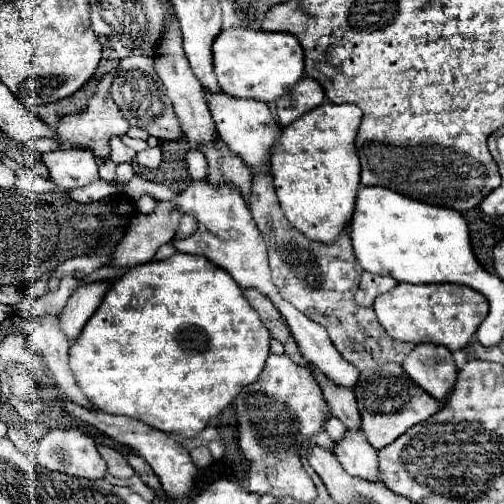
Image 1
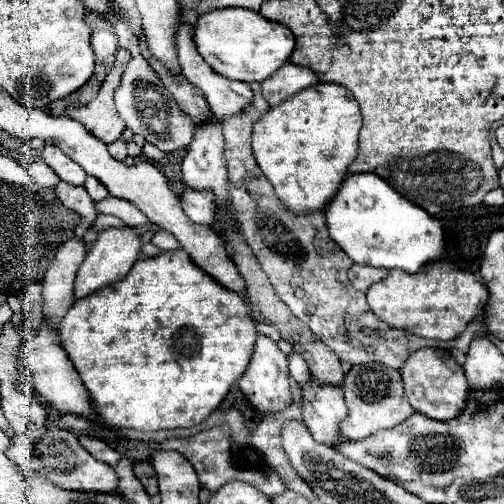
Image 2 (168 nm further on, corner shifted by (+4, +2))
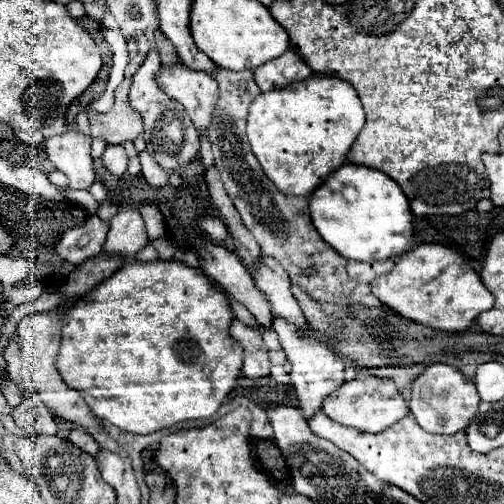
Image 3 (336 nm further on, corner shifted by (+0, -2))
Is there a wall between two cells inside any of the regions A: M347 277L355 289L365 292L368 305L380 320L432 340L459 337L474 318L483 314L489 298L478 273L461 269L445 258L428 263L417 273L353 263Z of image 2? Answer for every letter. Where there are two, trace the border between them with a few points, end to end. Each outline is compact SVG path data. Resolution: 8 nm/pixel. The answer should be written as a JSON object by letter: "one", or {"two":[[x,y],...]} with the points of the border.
{"A":{"two":[[389,270],[377,281],[365,292]]}}

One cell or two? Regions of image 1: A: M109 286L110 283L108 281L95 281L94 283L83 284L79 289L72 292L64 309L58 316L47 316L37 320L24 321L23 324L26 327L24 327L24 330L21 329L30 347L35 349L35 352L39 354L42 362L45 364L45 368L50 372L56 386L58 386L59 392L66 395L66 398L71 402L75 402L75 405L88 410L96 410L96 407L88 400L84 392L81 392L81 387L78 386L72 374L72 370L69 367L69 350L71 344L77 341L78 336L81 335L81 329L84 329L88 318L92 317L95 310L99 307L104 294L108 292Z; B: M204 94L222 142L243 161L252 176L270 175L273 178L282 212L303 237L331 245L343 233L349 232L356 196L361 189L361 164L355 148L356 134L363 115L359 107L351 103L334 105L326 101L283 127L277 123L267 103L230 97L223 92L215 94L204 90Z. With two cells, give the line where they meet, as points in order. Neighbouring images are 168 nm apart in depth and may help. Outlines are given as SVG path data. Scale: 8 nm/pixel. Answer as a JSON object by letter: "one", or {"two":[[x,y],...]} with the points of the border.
{"A":{"two":[[57,316],[59,328],[70,344]]},"B":{"two":[[283,127],[271,151],[270,174]]}}

